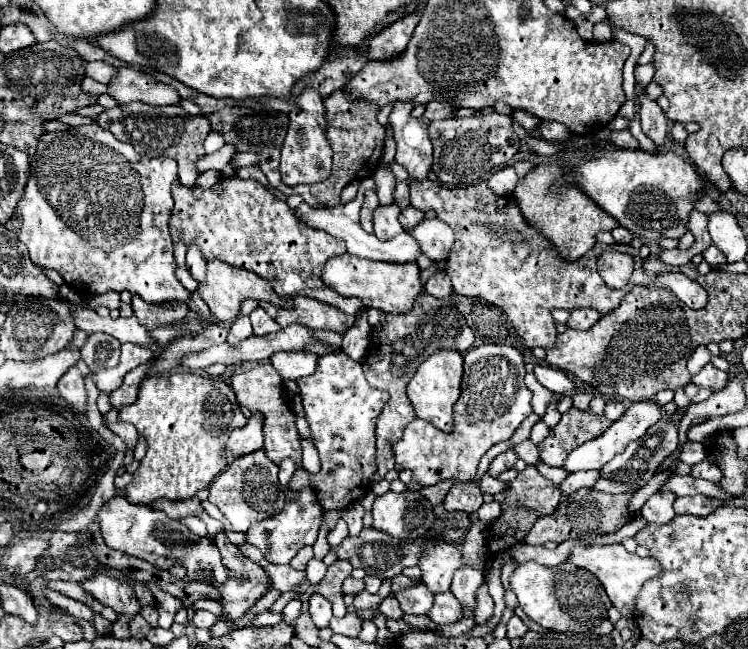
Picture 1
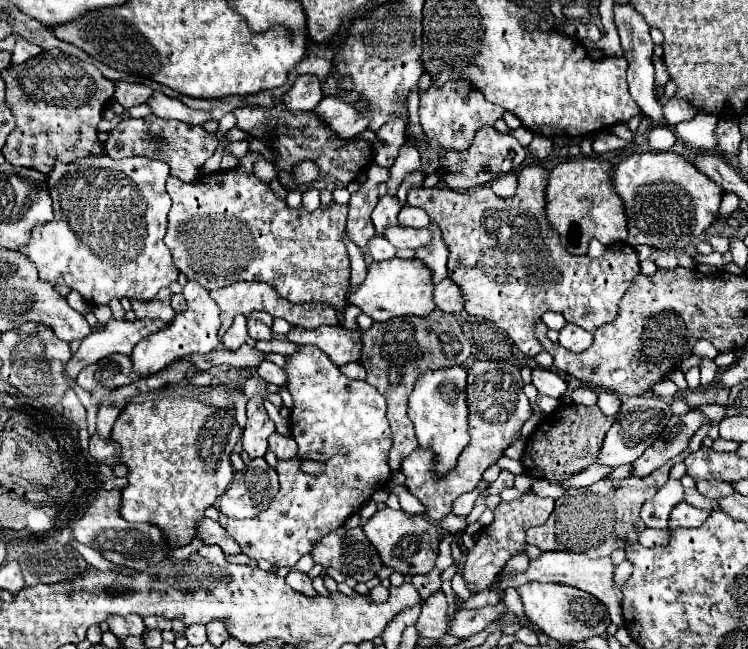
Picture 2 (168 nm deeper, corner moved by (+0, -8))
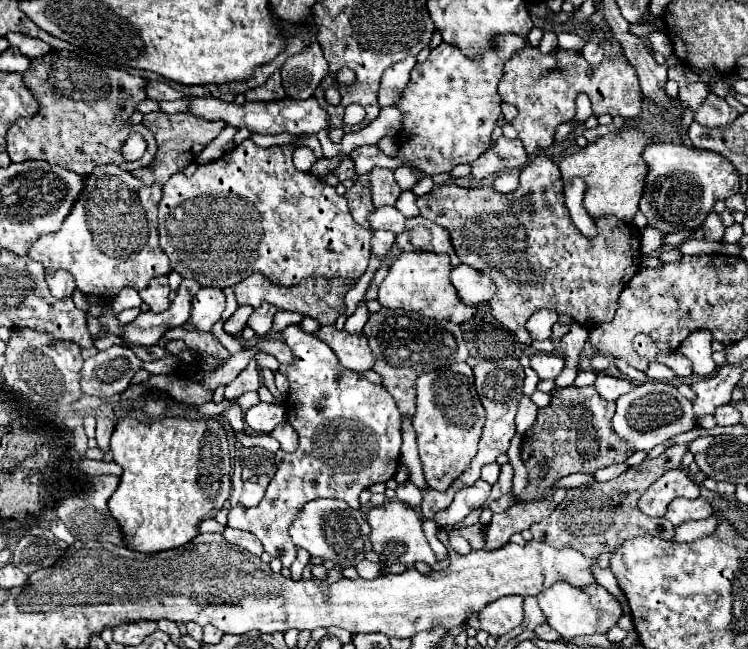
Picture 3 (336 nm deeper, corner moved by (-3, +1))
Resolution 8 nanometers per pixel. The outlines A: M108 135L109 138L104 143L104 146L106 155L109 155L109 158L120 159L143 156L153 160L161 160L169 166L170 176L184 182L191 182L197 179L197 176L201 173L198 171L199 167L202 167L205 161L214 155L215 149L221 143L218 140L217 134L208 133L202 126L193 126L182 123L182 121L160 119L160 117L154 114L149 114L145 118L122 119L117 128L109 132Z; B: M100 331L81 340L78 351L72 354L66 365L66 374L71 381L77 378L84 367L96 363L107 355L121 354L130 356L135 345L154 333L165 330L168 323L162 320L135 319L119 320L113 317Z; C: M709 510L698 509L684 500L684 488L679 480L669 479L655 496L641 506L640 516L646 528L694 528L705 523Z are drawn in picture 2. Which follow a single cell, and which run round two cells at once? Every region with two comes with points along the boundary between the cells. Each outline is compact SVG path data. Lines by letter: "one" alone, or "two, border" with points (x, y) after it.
A: one
B: one
C: two, border (684, 500), (679, 502), (670, 511), (667, 520), (668, 527)

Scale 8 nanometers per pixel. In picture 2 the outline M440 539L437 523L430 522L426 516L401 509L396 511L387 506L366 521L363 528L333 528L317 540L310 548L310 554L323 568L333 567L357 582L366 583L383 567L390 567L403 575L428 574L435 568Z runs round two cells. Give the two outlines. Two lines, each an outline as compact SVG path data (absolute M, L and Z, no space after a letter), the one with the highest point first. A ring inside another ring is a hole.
M387 506L366 521L363 532L377 550L384 567L410 576L428 574L435 568L441 537L437 523L430 522L426 516L406 513L401 509L396 511Z
M345 526L333 528L327 532L327 535L321 536L321 539L317 540L313 548L310 548L310 554L316 564L318 563L323 568L333 567L343 575L353 577L357 582L368 582L376 576L376 572L384 567L377 550L369 542L360 526L350 530Z

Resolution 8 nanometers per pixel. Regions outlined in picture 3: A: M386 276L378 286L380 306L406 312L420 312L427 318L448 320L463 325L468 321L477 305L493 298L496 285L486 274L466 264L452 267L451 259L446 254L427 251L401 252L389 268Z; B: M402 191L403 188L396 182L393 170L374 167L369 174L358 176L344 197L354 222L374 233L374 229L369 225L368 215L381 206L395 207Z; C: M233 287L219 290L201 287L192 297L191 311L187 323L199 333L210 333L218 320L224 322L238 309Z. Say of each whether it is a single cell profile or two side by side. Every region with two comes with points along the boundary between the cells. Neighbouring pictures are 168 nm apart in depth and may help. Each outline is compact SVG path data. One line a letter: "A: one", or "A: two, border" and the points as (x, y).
A: two, border (452, 267), (449, 271), (449, 279), (456, 295), (467, 305), (476, 307)
B: two, border (369, 174), (371, 202), (375, 207)
C: two, border (223, 290), (224, 309), (221, 312), (221, 319)

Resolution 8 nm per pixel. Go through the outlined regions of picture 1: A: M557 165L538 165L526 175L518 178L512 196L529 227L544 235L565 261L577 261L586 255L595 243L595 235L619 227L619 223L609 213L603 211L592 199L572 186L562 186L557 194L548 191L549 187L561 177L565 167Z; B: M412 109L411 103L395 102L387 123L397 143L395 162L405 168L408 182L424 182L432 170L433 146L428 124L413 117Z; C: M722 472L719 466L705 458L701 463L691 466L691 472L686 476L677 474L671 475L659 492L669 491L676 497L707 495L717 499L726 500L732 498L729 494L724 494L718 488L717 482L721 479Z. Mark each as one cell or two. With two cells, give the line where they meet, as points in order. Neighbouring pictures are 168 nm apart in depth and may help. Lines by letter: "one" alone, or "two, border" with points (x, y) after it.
A: one
B: one
C: two, border (690, 473), (694, 477), (704, 478), (716, 484)

